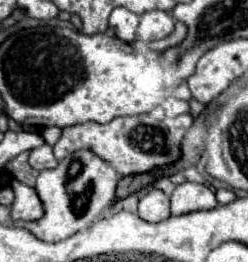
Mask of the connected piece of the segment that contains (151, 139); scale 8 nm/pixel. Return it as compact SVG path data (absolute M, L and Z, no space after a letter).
M150 114L118 116L110 120L108 124L98 124L98 122L74 124L62 130L60 140L54 144L54 156L62 160L68 154L86 148L98 154L100 158L104 158L106 162L110 162L120 176L140 174L158 166L174 164L180 158L180 146L174 144L166 134L168 134L166 124L160 120L154 120Z

